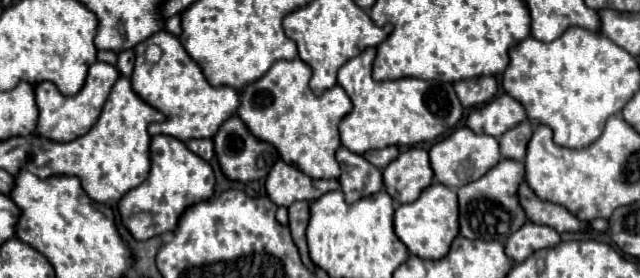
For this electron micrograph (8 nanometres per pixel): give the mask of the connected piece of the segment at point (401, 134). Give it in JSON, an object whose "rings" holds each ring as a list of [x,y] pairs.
{"rings":[[[366,48],[338,70],[338,84],[346,90],[354,104],[352,112],[340,122],[340,138],[350,152],[362,154],[386,146],[414,146],[430,142],[460,122],[464,108],[454,94],[452,84],[420,78],[376,82],[372,78],[374,54],[376,48]]]}

